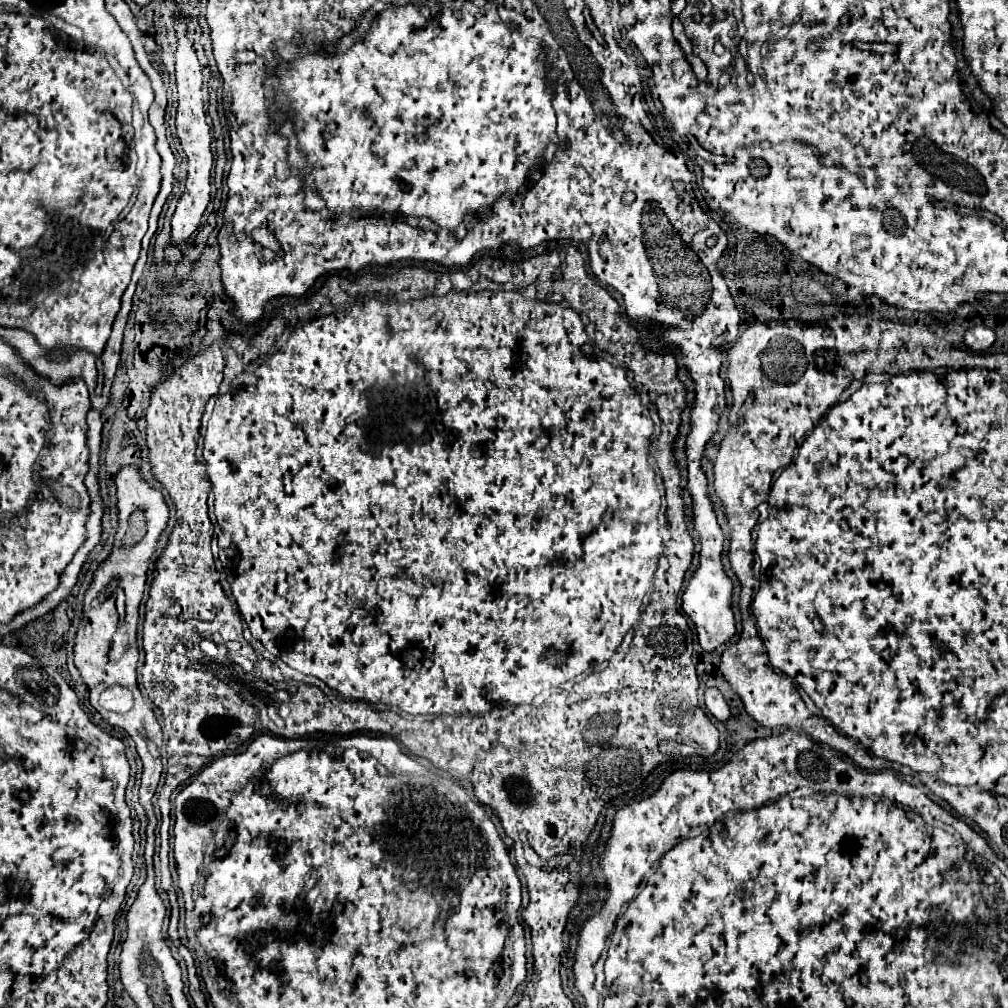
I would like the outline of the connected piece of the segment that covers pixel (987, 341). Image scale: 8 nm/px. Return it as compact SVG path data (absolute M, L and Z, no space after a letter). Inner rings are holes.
M974 325L964 335L966 347L970 351L976 351L976 353L982 353L982 351L990 349L994 341L996 341L996 333L986 325Z

